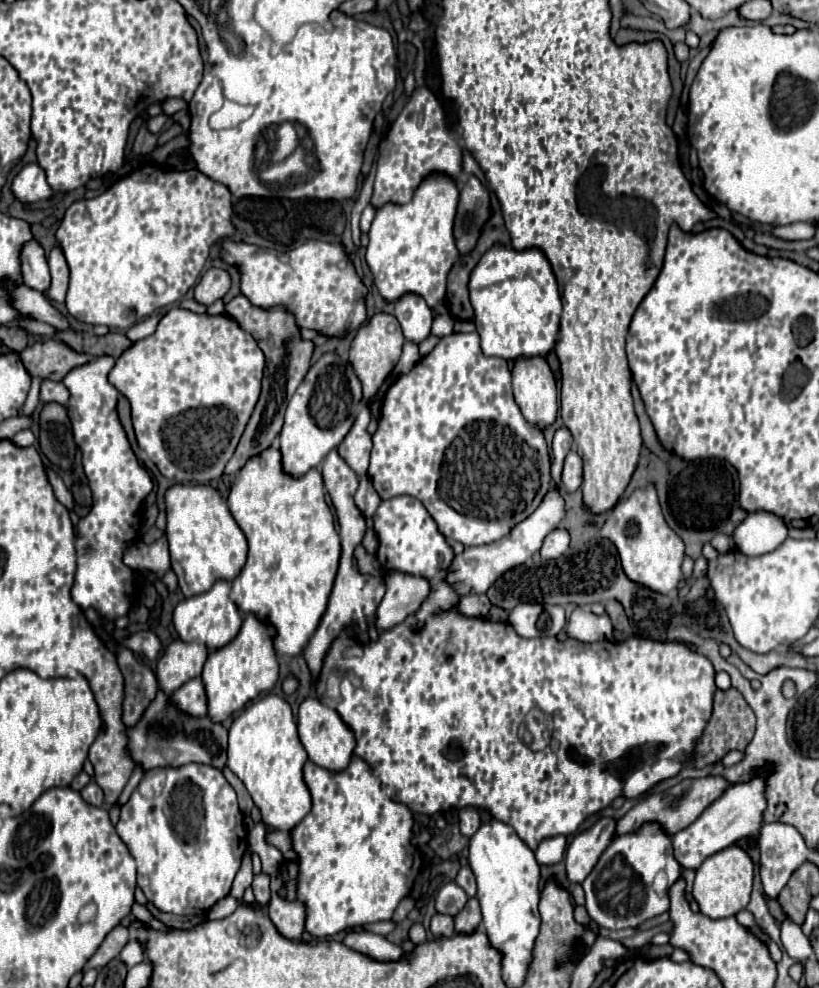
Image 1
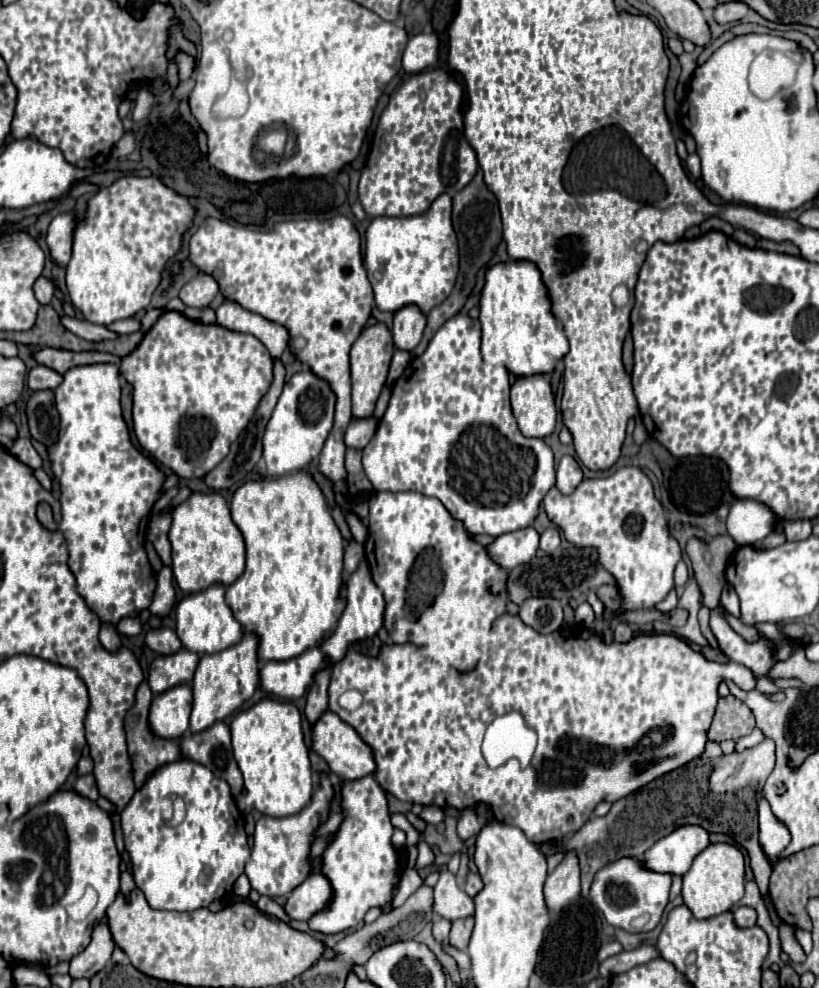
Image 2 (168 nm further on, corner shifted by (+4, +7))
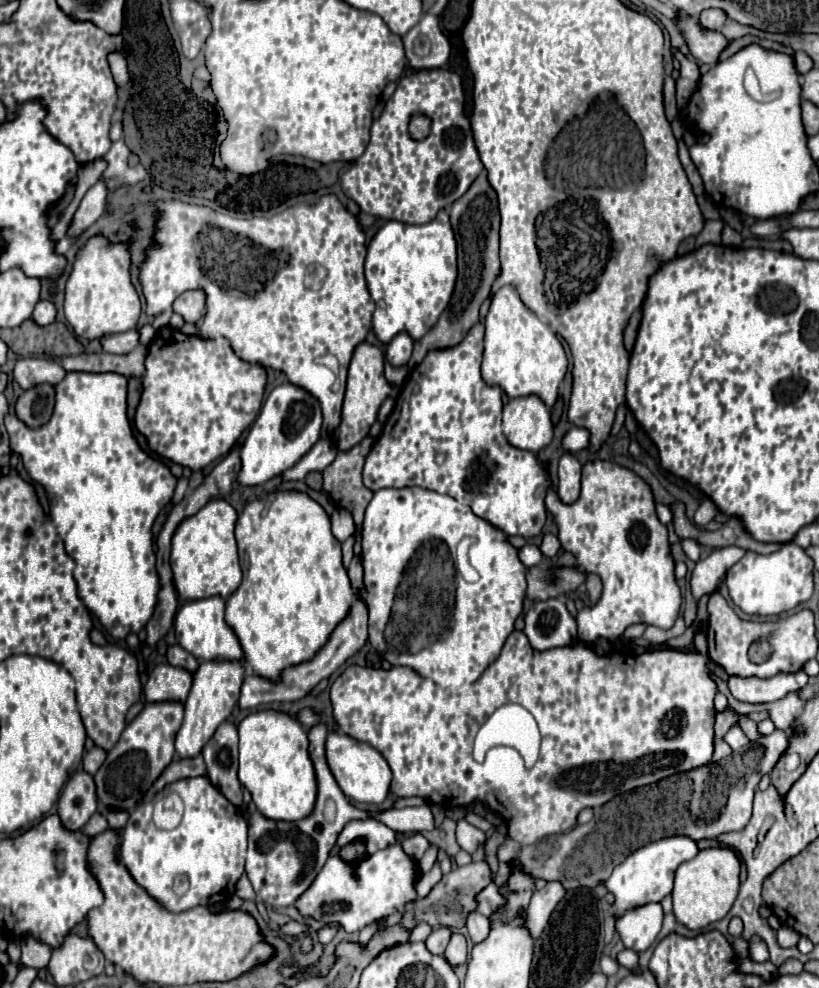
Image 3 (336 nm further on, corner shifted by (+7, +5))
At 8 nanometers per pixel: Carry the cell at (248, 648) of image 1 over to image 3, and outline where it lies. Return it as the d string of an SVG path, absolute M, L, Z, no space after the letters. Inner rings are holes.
M202 662L198 672L194 674L194 684L184 702L184 722L176 734L176 758L192 758L198 756L204 744L214 736L216 728L230 716L234 710L240 686L242 686L242 662Z

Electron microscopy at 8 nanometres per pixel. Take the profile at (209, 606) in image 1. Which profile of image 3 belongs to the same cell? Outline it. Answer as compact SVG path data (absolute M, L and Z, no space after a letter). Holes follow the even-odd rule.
M220 596L186 602L174 618L174 632L176 632L178 644L198 660L204 660L204 662L208 662L208 660L240 662L242 660L240 642L224 620L224 598L220 598Z

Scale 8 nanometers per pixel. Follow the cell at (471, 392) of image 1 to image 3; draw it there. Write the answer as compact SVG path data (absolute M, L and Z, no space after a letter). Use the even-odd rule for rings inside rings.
M480 321L466 334L466 338L458 346L448 348L448 350L432 350L432 352L428 352L428 356L424 358L424 362L418 364L412 370L412 374L408 376L408 380L404 382L404 386L400 390L400 396L396 400L396 406L394 406L392 414L388 416L380 438L376 440L376 444L372 446L372 450L370 450L368 458L366 458L366 464L364 464L364 486L370 488L372 492L382 490L382 488L406 488L406 486L430 488L430 490L436 490L440 494L448 494L448 496L452 496L456 500L466 500L472 506L474 514L478 514L480 518L492 522L502 532L506 532L510 536L530 538L530 536L538 536L542 532L542 528L544 528L544 522L546 522L544 496L546 496L546 490L548 490L550 482L548 482L548 476L546 476L546 468L538 462L538 458L532 452L524 452L524 450L518 450L518 448L512 448L510 444L506 444L506 438L502 434L502 394L500 394L500 390L490 388L482 380L482 376L480 376L480 364L482 364L482 352L484 352L484 344L482 344L484 342L484 334L485 325L483 321ZM436 454L444 454L442 464L436 462Z

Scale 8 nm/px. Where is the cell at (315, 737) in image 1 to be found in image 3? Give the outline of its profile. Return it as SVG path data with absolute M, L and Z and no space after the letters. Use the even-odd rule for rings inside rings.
M330 730L326 740L326 758L344 796L362 804L382 804L386 800L390 792L392 770L388 768L388 762L384 760L384 756L378 750L374 750L370 744L358 742L346 734L338 734Z

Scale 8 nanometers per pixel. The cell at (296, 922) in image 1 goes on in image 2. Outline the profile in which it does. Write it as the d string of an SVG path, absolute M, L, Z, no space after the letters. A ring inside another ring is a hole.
M323 874L309 876L287 898L283 910L291 920L309 920L331 900L331 884Z

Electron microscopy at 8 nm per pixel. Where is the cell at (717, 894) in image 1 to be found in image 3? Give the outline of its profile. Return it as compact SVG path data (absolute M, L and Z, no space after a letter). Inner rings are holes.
M718 846L698 852L692 860L680 864L674 878L674 890L672 890L672 904L674 904L674 916L676 922L684 924L688 930L702 930L708 924L722 920L736 896L738 896L738 874L740 874L740 860L730 848Z

